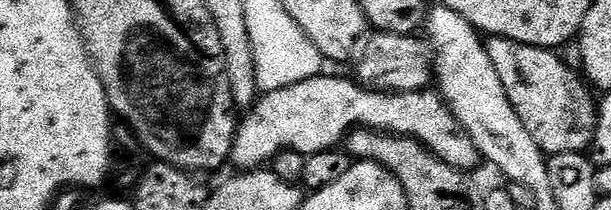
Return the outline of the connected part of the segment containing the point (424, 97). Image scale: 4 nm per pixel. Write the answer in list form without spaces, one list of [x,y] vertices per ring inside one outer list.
[[[321,74],[310,78],[309,80],[303,80],[298,82],[294,86],[288,86],[282,90],[274,90],[273,92],[265,92],[257,99],[256,103],[252,105],[250,111],[247,113],[248,120],[241,119],[239,121],[236,130],[236,141],[232,144],[232,154],[230,157],[231,163],[237,164],[237,169],[240,170],[260,170],[265,166],[271,165],[274,157],[282,151],[289,152],[301,152],[302,155],[307,158],[318,154],[319,152],[326,152],[335,149],[337,145],[343,141],[344,137],[352,131],[353,128],[373,128],[376,132],[392,132],[395,136],[411,136],[413,140],[420,141],[424,147],[429,148],[438,159],[442,162],[446,162],[451,168],[460,168],[462,162],[460,162],[460,144],[467,145],[469,143],[468,133],[465,132],[464,127],[456,121],[456,115],[453,114],[451,108],[444,102],[443,96],[436,90],[425,90],[423,92],[373,92],[370,88],[364,88],[355,79],[349,78],[349,80],[343,80],[340,76],[327,76],[327,74]]]

